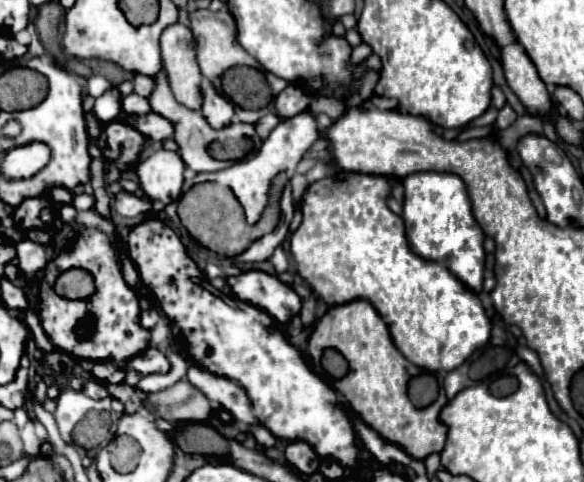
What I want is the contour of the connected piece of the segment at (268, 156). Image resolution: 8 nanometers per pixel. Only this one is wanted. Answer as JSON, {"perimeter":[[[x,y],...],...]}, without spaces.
{"perimeter":[[[302,111],[292,119],[280,121],[272,133],[262,141],[262,147],[258,149],[258,155],[254,155],[254,159],[246,159],[246,161],[238,161],[222,171],[214,171],[214,173],[188,173],[186,181],[184,181],[184,189],[190,189],[196,183],[202,181],[216,181],[222,183],[226,187],[230,187],[236,195],[236,199],[242,203],[244,211],[246,211],[246,219],[248,221],[258,221],[260,215],[264,213],[264,209],[270,203],[270,185],[272,179],[278,173],[294,173],[296,165],[300,163],[300,159],[304,157],[304,153],[318,141],[320,133],[318,133],[318,125],[316,119],[310,111]]]}

